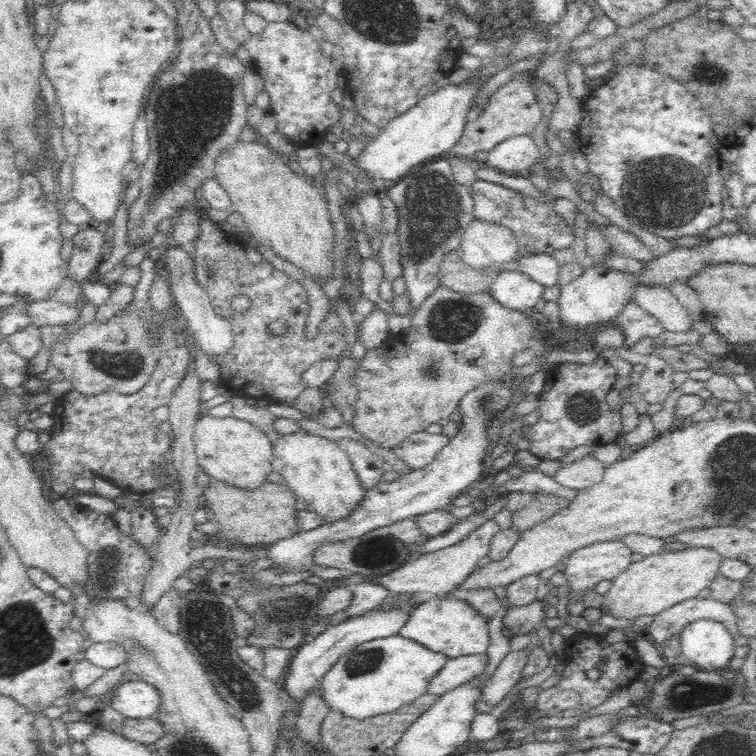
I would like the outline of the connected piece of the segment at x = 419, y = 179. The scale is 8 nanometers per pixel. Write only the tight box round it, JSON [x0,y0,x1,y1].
[383,157,476,313]

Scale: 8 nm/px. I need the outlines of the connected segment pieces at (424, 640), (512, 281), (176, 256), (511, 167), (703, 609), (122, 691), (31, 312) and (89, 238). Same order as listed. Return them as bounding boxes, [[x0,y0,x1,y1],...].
[[399,595,490,659],[489,270,544,314],[161,244,233,362],[484,135,541,176],[646,598,740,645],[109,680,160,719],[26,297,79,327],[67,226,107,284]]

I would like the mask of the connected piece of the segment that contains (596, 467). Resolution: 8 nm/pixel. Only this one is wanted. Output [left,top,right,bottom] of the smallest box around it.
[553,455,605,491]

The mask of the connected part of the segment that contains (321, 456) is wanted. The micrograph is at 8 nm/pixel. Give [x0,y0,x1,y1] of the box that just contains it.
[271,429,365,523]

